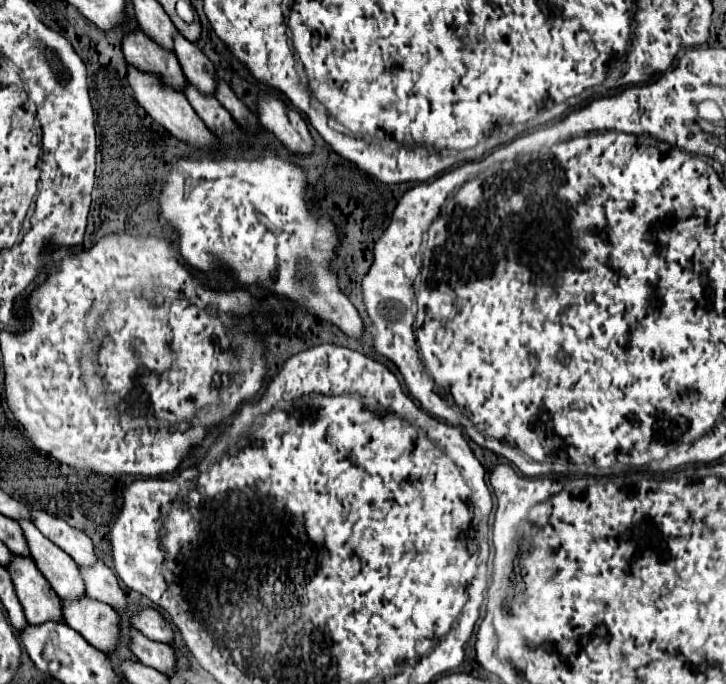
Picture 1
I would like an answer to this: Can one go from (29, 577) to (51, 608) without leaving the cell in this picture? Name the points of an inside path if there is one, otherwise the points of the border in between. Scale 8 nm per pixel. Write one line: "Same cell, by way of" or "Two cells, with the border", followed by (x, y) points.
Same cell, by way of (26, 579)

